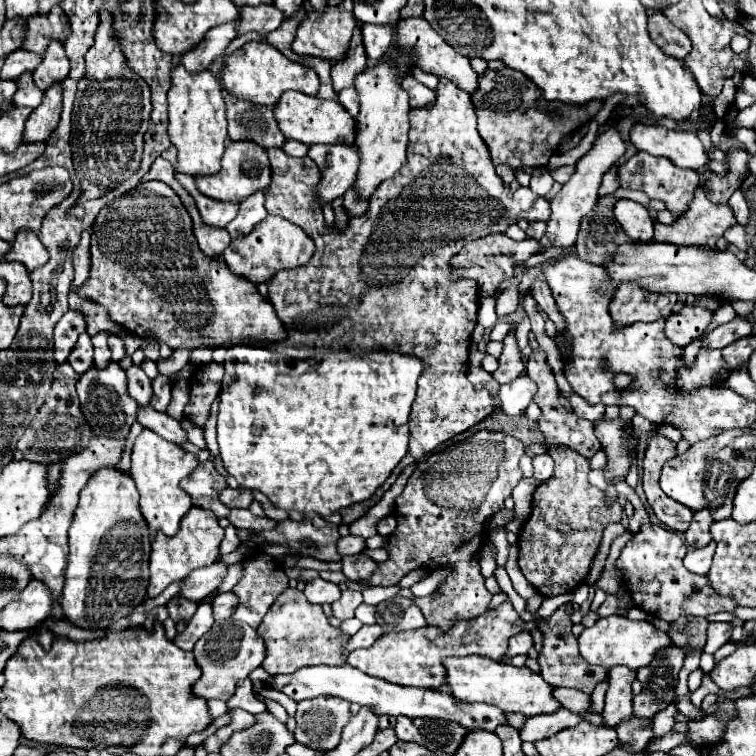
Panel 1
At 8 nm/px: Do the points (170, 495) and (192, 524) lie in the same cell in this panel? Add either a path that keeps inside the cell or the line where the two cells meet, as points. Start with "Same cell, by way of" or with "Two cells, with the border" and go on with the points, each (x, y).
Two cells, with the border (152, 538), (159, 532), (164, 533), (166, 536), (175, 536), (180, 529), (181, 521), (193, 505)

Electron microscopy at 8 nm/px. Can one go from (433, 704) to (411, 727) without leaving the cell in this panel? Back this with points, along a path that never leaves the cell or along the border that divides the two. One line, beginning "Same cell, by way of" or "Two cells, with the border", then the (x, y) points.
Two cells, with the border (397, 717), (423, 718), (435, 721), (457, 722), (458, 724), (465, 726), (469, 731)

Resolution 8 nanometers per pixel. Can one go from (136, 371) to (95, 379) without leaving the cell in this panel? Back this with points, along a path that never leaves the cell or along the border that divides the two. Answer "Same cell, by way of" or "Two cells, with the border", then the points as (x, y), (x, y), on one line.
Two cells, with the border (125, 371), (127, 380), (127, 391), (129, 397), (132, 397), (139, 405)

